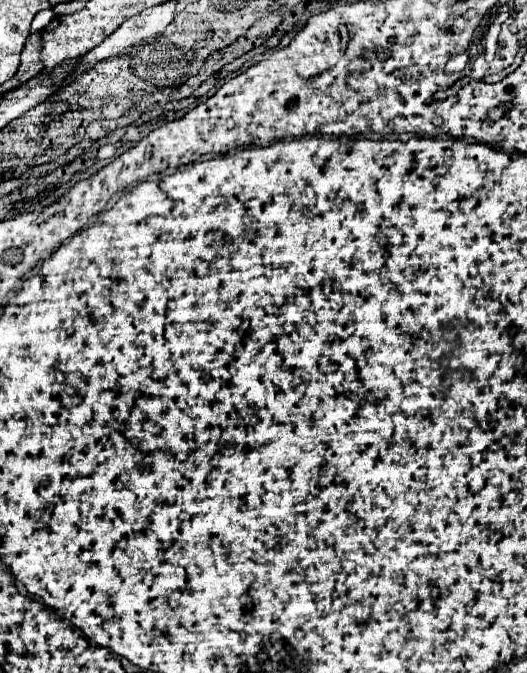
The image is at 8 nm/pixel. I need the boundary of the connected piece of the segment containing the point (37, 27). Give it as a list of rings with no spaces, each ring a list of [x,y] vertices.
[[[48,9],[48,11],[40,11],[40,13],[34,17],[34,21],[32,21],[32,31],[42,31],[54,17],[56,17],[56,15],[54,15],[52,9]]]

